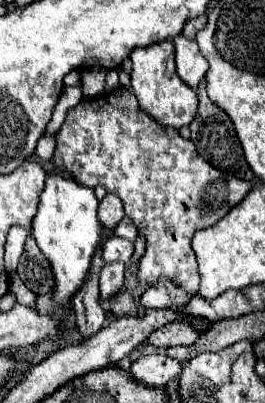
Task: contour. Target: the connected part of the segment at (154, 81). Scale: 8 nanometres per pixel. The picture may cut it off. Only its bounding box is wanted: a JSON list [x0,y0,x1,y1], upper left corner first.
[130,41,198,129]

